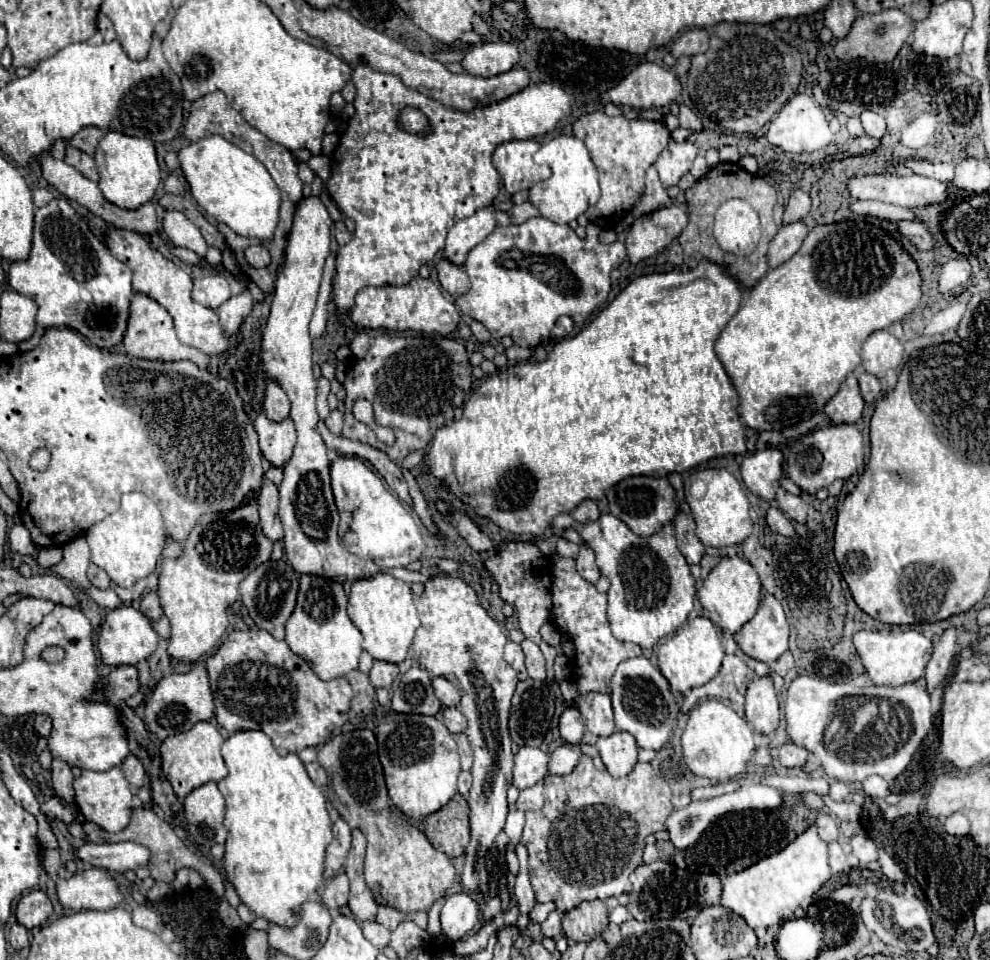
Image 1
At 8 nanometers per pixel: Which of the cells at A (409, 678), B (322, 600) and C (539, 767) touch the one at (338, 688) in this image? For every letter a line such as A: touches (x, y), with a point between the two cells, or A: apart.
A: apart
B: touches (309, 664)
C: apart

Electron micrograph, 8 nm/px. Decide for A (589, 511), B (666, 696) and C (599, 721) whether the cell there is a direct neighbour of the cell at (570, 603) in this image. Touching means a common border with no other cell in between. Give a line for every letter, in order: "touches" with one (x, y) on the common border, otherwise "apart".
A: apart
B: touches (616, 669)
C: touches (595, 691)

